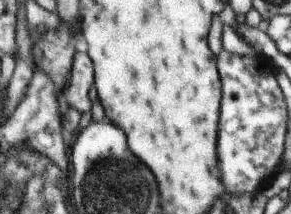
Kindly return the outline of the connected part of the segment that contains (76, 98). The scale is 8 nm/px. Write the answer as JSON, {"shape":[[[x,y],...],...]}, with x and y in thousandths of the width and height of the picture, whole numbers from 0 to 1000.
{"shape":[[[268,243],[230,425],[220,430],[234,495],[261,509],[275,533],[309,523],[326,444],[316,407],[326,407],[323,290],[302,252]]]}

